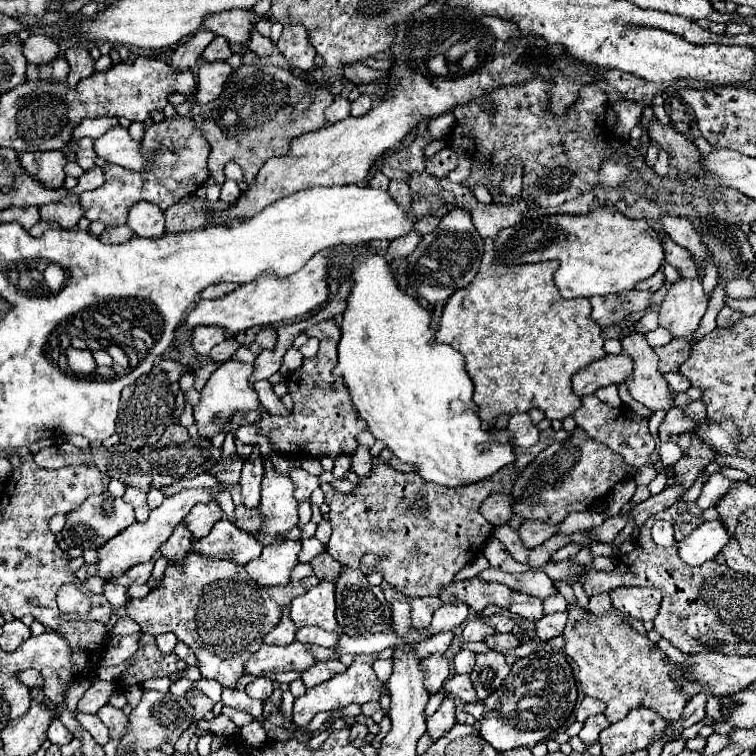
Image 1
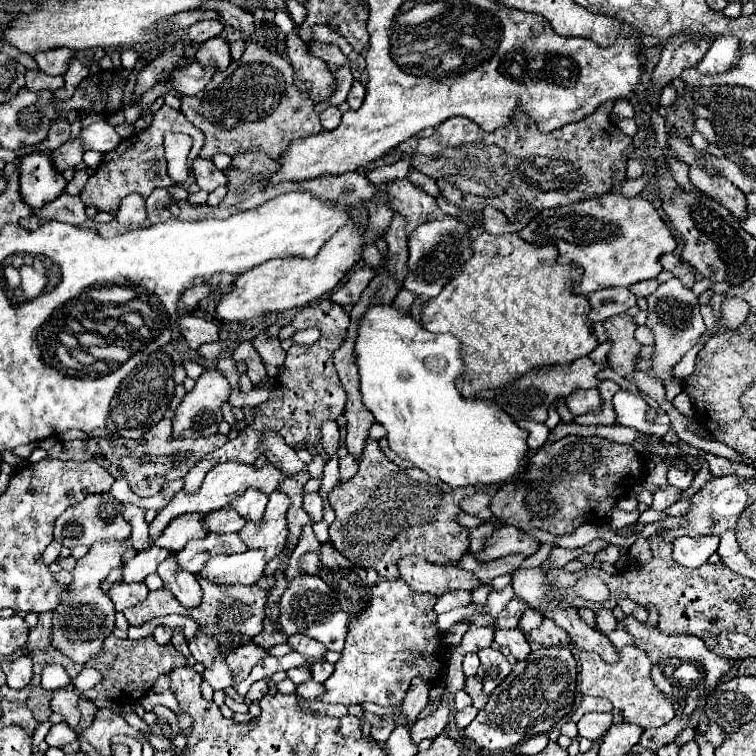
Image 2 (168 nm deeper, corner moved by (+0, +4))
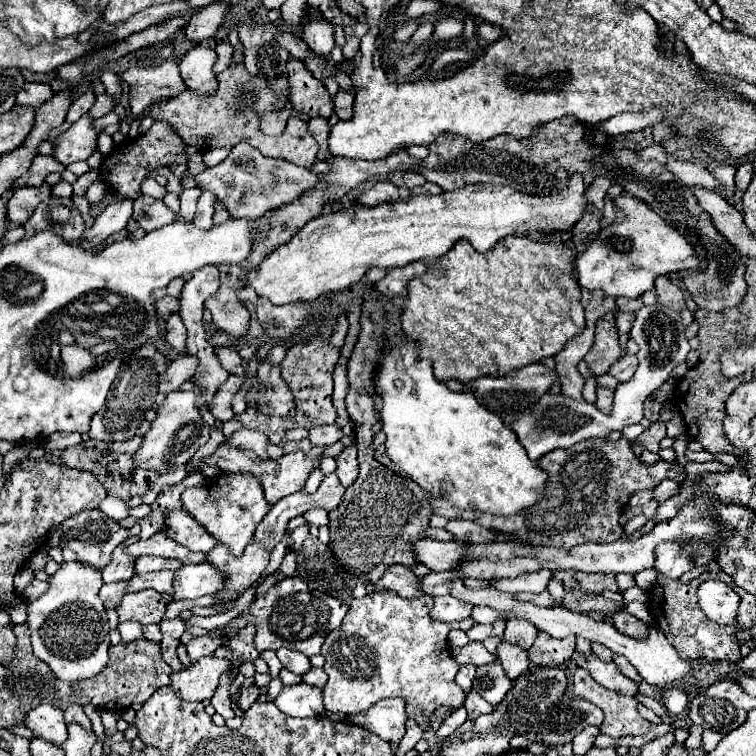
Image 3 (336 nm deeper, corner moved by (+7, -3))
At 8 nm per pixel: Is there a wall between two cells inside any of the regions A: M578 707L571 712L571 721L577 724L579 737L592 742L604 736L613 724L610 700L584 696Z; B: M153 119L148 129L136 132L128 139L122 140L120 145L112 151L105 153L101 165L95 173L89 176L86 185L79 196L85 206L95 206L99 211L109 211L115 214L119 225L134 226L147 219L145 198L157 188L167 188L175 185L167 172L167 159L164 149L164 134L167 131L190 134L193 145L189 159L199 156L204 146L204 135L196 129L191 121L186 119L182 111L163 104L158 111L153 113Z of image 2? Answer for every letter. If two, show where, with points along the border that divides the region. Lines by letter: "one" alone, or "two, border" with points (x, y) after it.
A: two, border (610, 712), (587, 712), (577, 724)
B: two, border (145, 197), (137, 192), (131, 192), (119, 203), (116, 213)

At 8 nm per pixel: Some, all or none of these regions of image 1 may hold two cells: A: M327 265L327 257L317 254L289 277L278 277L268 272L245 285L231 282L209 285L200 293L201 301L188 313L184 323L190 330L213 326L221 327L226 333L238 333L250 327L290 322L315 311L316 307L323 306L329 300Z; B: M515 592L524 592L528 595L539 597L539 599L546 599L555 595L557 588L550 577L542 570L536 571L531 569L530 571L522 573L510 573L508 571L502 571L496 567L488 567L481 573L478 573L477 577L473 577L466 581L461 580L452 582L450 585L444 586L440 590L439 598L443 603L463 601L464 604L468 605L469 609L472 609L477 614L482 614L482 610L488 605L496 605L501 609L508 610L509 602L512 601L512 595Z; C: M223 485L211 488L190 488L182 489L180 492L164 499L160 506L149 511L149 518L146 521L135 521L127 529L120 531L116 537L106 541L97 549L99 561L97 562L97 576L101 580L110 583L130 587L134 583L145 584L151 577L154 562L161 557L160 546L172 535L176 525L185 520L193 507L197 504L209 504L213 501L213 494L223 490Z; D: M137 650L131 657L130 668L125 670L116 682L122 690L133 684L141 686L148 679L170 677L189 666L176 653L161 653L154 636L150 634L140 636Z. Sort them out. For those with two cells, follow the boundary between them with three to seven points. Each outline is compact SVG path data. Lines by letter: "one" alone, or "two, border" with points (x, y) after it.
A: two, border (241, 286), (221, 297), (201, 299)
B: two, border (477, 577), (488, 581), (502, 582), (514, 592)
C: two, border (158, 552), (149, 560), (134, 564), (125, 572), (113, 576), (108, 581)
D: one

